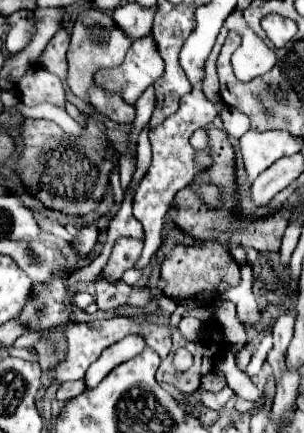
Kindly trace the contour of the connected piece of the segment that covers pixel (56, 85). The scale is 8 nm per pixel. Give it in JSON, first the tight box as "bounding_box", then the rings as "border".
{"bounding_box":[18,67,66,107],"border":[[[42,67],[30,69],[18,83],[18,91],[22,93],[22,103],[28,107],[40,103],[52,103],[56,107],[66,105],[66,93],[62,81]]]}

